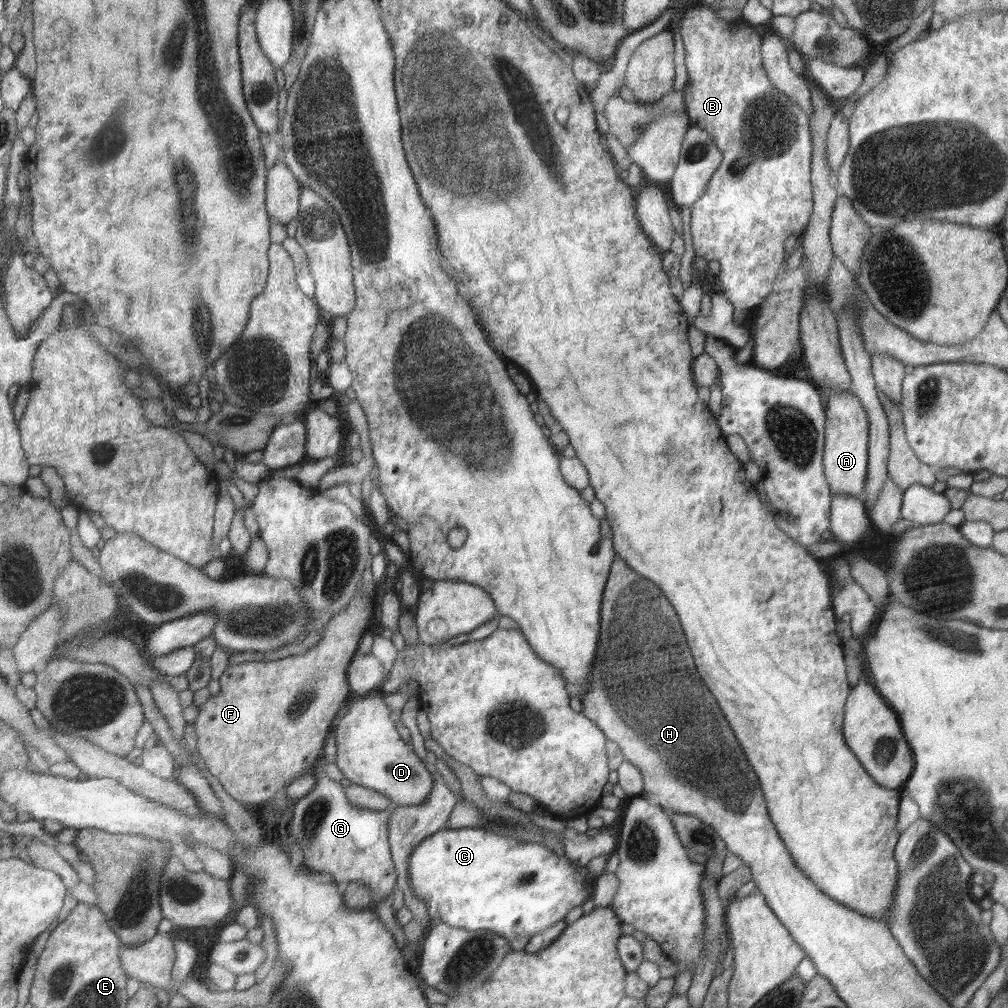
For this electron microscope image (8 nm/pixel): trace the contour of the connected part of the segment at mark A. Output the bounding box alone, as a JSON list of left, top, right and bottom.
[824,392,869,501]

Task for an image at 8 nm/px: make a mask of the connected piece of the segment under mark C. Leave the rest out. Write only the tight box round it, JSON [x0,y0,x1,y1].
[412,827,592,939]

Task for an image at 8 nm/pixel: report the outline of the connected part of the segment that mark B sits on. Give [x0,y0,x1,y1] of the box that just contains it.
[679,6,813,325]

